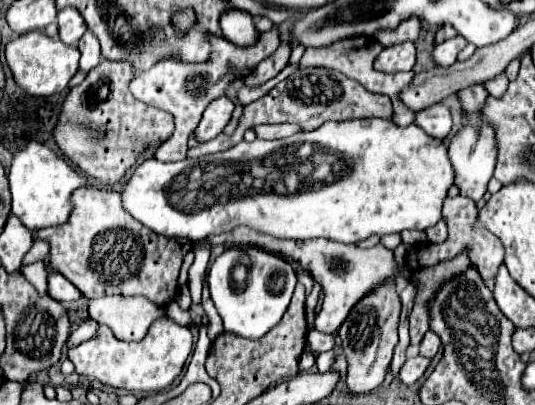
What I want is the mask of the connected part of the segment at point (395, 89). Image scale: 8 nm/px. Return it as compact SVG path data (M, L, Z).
M357 36L357 38L351 38L351 40L343 40L343 42L335 42L333 46L327 46L327 48L307 48L303 58L299 60L299 68L313 68L313 66L319 66L319 68L329 68L329 70L337 70L341 74L345 74L347 78L351 80L357 80L361 82L369 92L379 92L379 94L387 94L391 100L393 100L393 106L395 106L395 124L411 124L415 120L415 112L409 110L399 94L409 86L409 82L413 80L415 72L399 72L399 74L385 74L385 72L377 72L373 68L373 60L375 56L379 54L379 42L373 38L373 36Z

